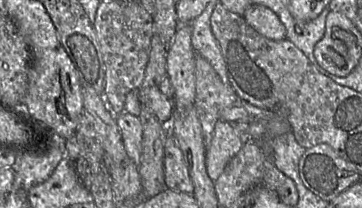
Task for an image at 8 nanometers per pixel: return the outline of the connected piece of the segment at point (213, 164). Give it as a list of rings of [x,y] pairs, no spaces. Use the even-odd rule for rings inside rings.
[[[221,119],[216,122],[212,137],[206,144],[205,153],[206,171],[213,181],[221,175],[242,146],[243,142],[232,123]]]

